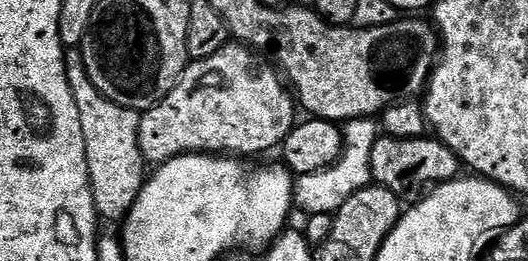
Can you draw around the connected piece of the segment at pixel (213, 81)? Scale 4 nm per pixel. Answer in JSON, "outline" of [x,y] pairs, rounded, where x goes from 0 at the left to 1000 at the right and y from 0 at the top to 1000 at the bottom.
{"outline":[[[432,169],[426,184],[419,184],[419,199],[411,199],[403,215],[364,234],[354,264],[347,272],[347,287],[339,299],[339,314],[333,330],[328,333],[328,341],[322,345],[322,352],[288,414],[288,421],[277,425],[277,433],[269,441],[263,490],[265,582],[271,586],[273,609],[286,628],[288,621],[294,621],[292,628],[307,628],[318,621],[320,609],[333,605],[345,590],[411,590],[417,598],[498,590],[504,575],[517,571],[519,559],[521,571],[534,563],[536,540],[547,521],[547,506],[563,475],[559,421],[563,425],[561,379],[540,341],[538,303],[532,295],[527,264],[523,264],[511,234],[500,230],[485,195],[458,169]]]}

